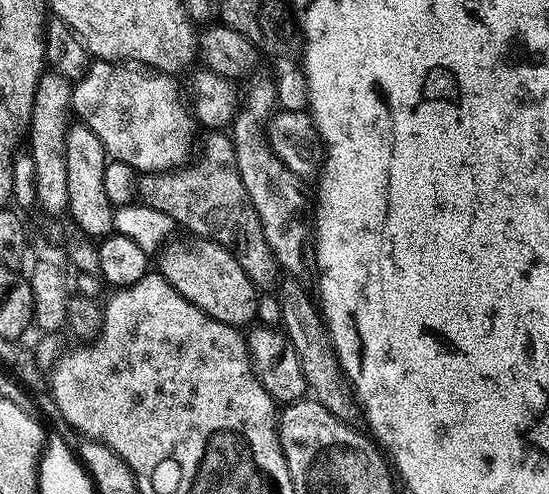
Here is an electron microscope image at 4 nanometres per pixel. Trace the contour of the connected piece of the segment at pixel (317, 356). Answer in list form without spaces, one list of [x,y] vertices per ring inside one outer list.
[[[294,275],[283,276],[278,282],[276,296],[281,305],[282,329],[289,335],[290,342],[296,349],[300,358],[300,365],[304,370],[306,386],[313,398],[327,407],[328,411],[338,418],[348,421],[353,413],[354,399],[350,390],[349,382],[339,367],[337,353],[330,342],[329,333],[325,328],[321,312],[313,296],[302,285],[301,278]]]

